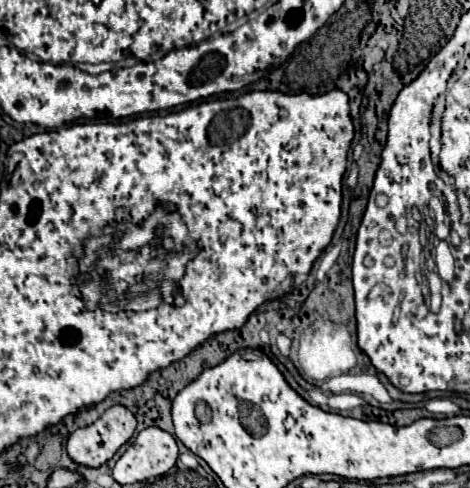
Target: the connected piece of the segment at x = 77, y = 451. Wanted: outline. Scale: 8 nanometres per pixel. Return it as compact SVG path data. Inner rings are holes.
M112 406L108 408L96 422L92 422L90 426L84 426L84 428L78 428L70 434L68 438L68 454L72 460L76 460L78 464L86 464L86 466L102 466L104 462L108 462L116 450L126 444L132 434L136 430L136 418L134 414L126 408L126 406Z

